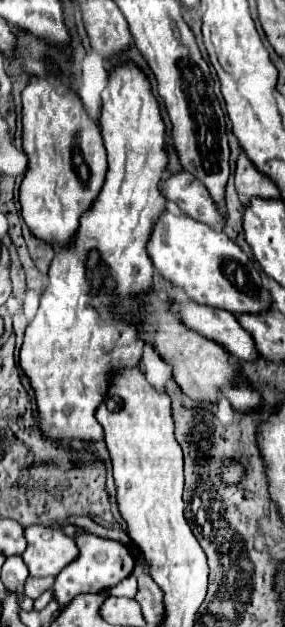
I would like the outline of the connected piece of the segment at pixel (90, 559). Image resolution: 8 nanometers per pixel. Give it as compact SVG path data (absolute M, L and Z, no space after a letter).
M78 534L76 536L76 544L80 548L80 554L74 562L70 562L58 576L56 582L52 586L54 590L54 600L62 606L66 606L74 596L84 594L84 592L100 592L106 588L116 586L120 580L124 580L126 576L132 574L134 570L134 558L130 554L130 550L114 540L106 540L106 538L98 538L94 534Z

